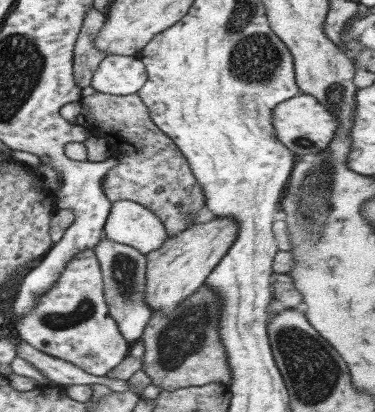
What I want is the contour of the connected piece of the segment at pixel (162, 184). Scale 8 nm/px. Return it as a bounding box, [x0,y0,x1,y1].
[79,92,205,237]

